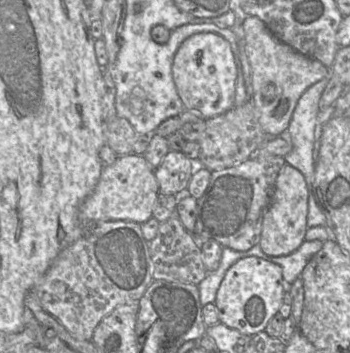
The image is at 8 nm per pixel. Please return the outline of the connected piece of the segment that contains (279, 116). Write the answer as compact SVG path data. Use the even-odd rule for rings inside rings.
M256 16L246 17L243 30L252 72L251 101L258 111L258 120L263 130L268 135L277 137L287 131L296 104L304 91L321 79L330 77L330 68L283 43ZM267 84L275 86L272 101L265 101L262 96L262 89Z

